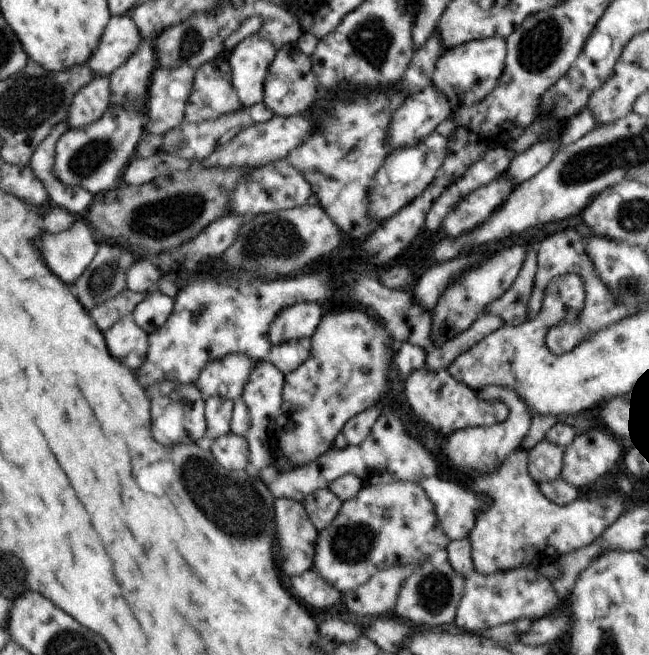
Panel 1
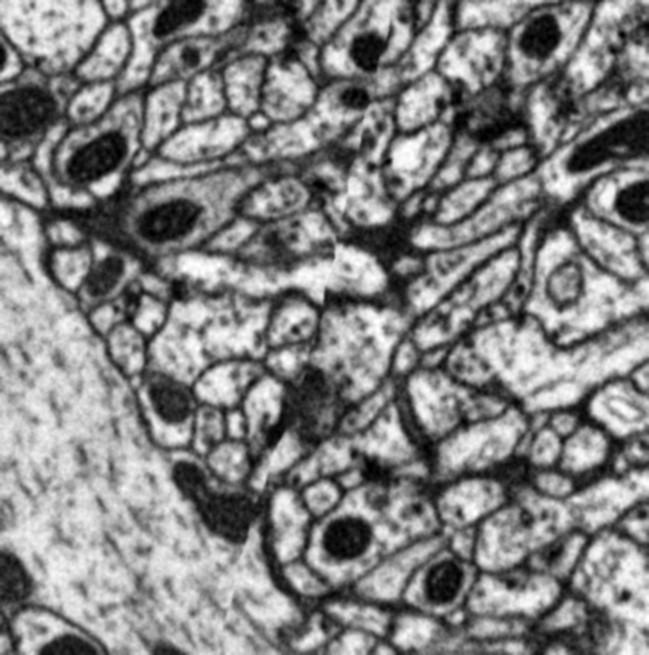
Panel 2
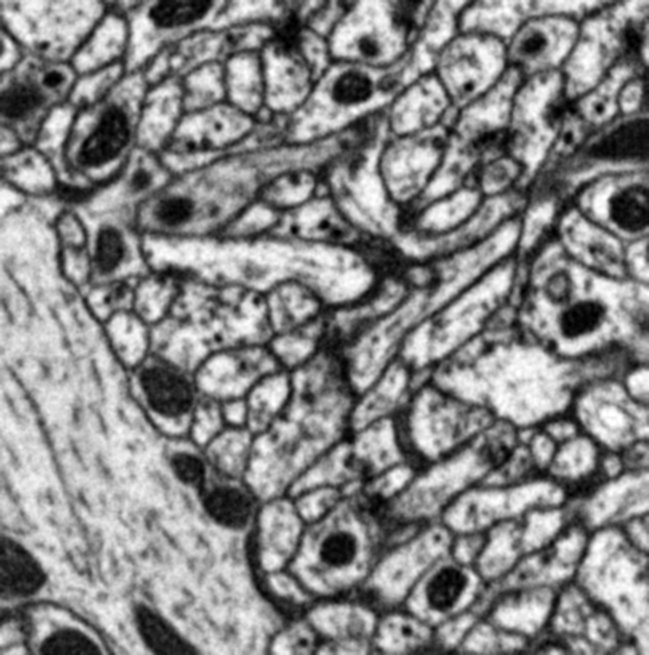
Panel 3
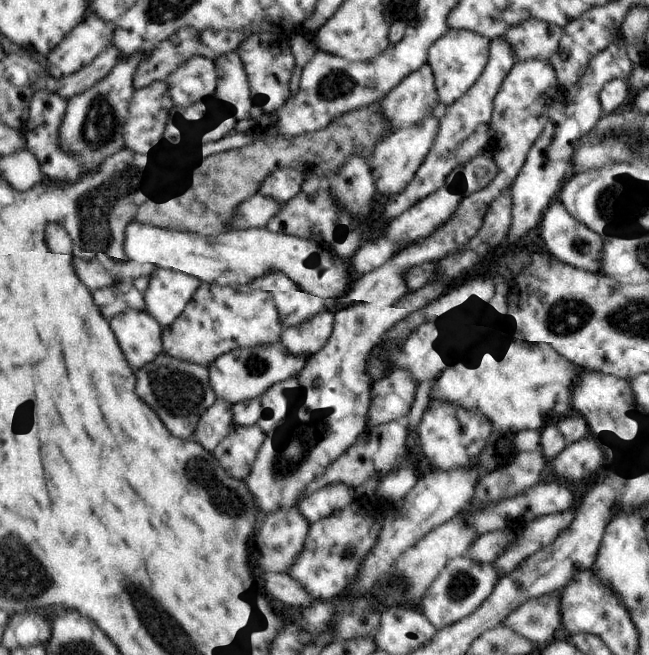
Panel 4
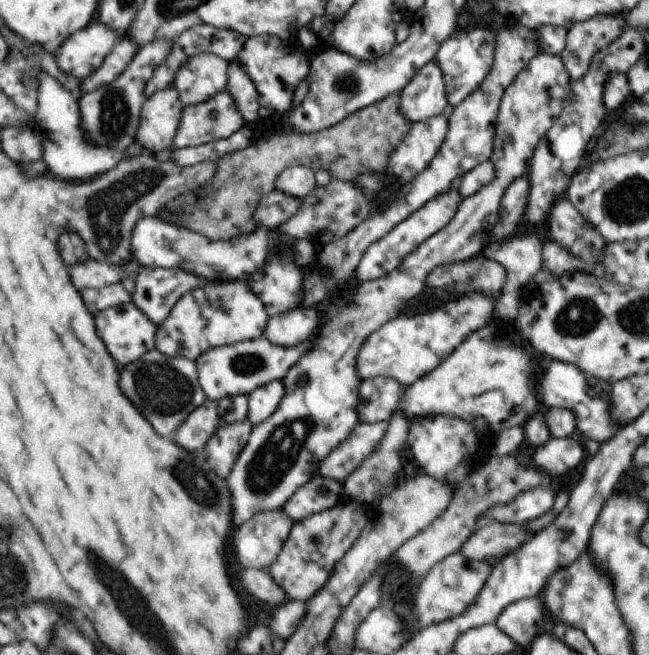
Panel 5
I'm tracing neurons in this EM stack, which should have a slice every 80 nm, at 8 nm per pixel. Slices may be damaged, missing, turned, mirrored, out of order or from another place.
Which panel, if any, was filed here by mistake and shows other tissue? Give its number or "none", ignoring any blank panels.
none

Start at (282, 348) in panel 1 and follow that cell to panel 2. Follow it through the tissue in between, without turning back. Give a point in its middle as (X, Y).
(288, 363)

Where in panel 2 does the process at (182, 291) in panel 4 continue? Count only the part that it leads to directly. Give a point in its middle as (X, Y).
(153, 314)

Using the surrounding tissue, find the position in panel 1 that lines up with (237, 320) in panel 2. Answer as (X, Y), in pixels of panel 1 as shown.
(239, 311)

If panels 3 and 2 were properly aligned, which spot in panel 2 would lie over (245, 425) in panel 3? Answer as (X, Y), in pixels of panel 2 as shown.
(243, 434)

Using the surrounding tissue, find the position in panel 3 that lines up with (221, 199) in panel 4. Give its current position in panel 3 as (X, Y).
(233, 200)

